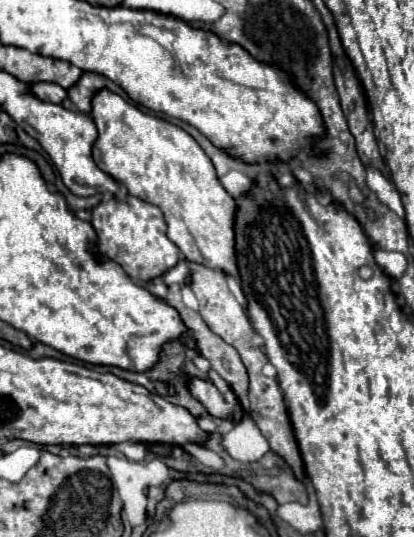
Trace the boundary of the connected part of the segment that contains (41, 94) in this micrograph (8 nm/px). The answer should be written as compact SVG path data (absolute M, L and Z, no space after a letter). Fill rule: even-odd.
M36 82L30 86L30 92L36 98L40 98L44 102L52 102L52 104L62 104L68 98L68 92L54 82Z

